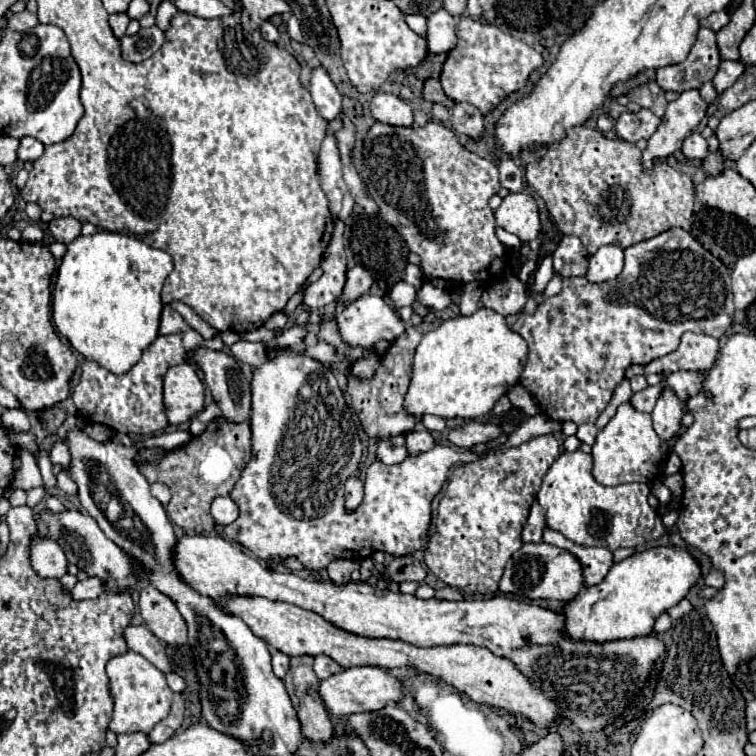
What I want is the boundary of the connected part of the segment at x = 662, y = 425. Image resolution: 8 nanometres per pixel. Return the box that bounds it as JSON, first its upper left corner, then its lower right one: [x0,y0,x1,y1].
[652,391,682,443]

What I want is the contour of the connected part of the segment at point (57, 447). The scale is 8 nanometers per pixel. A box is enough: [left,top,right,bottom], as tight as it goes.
[50,441,70,471]

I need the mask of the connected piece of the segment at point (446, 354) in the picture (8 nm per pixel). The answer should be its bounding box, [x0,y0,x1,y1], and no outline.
[406,307,526,419]

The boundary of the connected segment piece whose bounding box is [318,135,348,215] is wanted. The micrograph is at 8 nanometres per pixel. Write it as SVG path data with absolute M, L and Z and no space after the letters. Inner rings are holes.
M328 135L320 147L318 171L320 171L322 189L330 201L330 211L334 215L338 215L340 205L342 205L342 197L348 191L348 187L342 179L342 161L340 161L340 153L338 153L334 135Z

